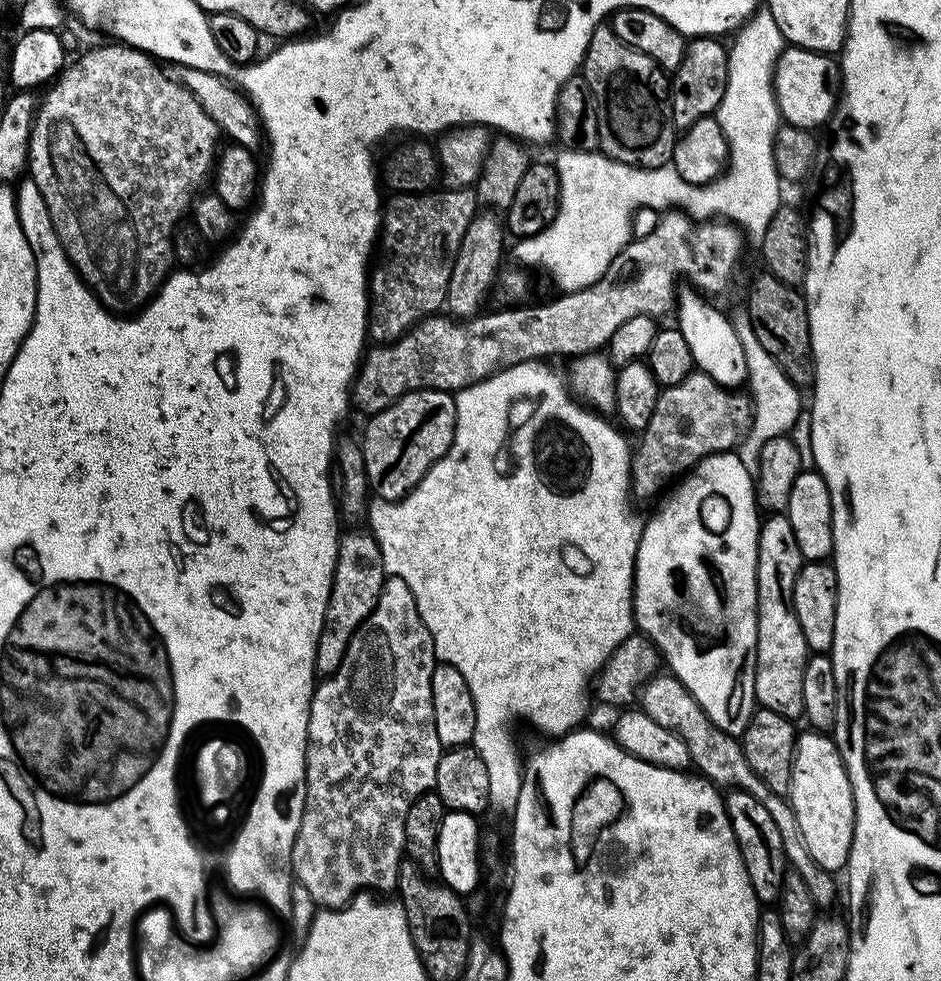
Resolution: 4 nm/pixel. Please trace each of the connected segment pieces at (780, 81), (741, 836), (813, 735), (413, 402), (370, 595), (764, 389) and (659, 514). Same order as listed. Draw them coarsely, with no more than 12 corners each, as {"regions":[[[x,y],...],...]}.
{"regions":[[[785,47],[772,75],[783,123],[816,130],[836,111],[839,63]],[[754,796],[724,805],[750,886],[775,905],[789,871],[778,826]],[[797,735],[787,799],[810,858],[847,869],[856,807],[831,735]],[[426,388],[362,435],[369,489],[403,500],[450,450],[453,393]],[[345,531],[314,654],[321,677],[350,638],[386,579],[371,531]],[[747,311],[731,317],[746,356],[752,425],[758,454],[789,435],[801,389],[766,354]],[[696,463],[644,520],[632,619],[708,719],[757,707],[753,473]]]}

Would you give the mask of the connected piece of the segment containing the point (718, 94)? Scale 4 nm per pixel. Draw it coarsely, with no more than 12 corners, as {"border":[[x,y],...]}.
{"border":[[723,39],[685,43],[670,76],[677,129],[713,115],[728,77]]}

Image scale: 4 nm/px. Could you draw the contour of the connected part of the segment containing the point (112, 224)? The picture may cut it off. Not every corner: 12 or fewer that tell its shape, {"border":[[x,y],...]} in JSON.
{"border":[[120,42],[69,63],[27,171],[64,253],[132,314],[222,133]]}

